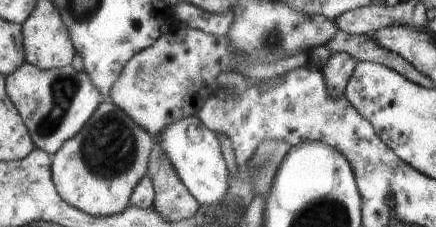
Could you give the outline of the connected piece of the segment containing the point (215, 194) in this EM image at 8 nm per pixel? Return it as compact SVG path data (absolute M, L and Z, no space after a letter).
M196 116L184 117L160 132L160 144L168 154L176 174L202 205L214 205L224 200L231 188L230 168L223 155L223 147L215 131L210 130Z

